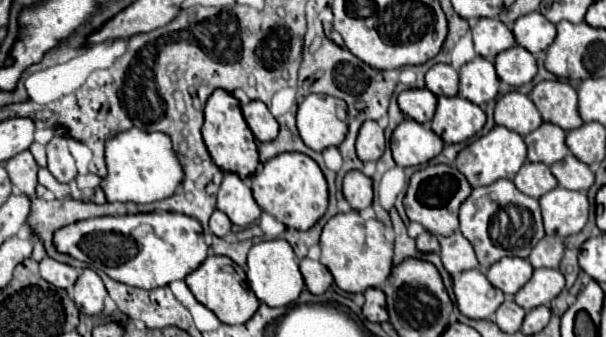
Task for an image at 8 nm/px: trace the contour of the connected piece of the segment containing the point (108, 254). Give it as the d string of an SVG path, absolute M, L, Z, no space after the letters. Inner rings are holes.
M178 212L90 218L58 228L52 240L58 252L86 262L92 270L102 270L122 284L146 290L184 280L208 256L200 222Z

